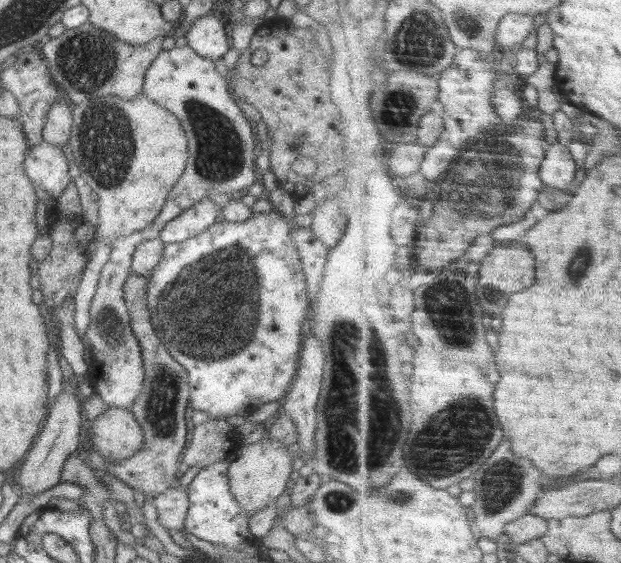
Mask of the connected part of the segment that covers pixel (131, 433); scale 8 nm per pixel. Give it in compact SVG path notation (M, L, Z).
M108 406L90 427L93 451L106 462L124 461L136 455L143 444L142 428L128 409Z

